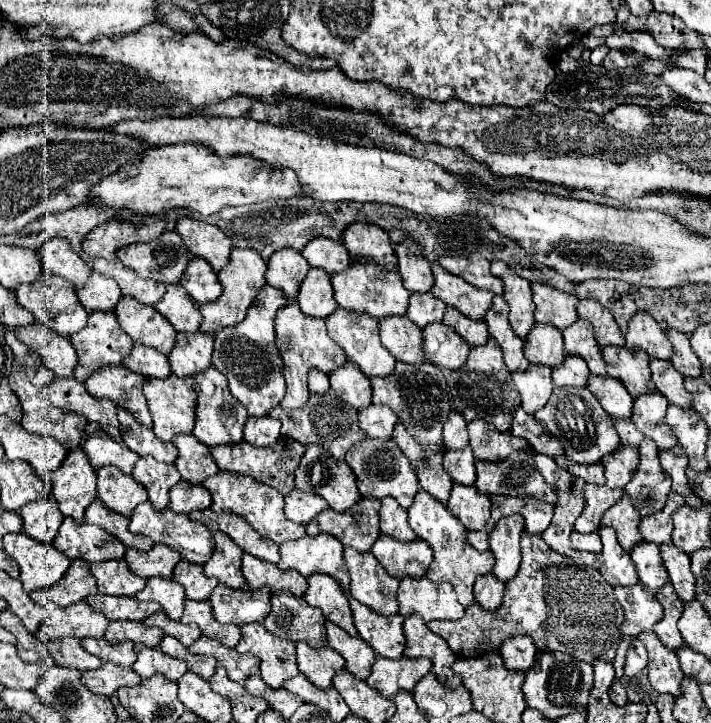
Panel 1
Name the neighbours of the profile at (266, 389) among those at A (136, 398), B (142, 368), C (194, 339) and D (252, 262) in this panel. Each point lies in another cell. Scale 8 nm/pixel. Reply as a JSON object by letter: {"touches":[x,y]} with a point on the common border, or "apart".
{"A":"apart","B":"apart","C":{"touches":[212,351]},"D":{"touches":[245,314]}}

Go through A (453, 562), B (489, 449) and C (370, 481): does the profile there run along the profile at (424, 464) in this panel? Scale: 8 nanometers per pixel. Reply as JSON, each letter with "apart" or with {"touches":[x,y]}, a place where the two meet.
{"A":{"touches":[432,496]},"B":"apart","C":{"touches":[408,461]}}

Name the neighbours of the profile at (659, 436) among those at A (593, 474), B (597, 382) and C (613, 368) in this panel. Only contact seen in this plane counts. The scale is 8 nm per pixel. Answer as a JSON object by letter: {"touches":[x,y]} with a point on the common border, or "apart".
{"A":"apart","B":{"touches":[632,407]},"C":{"touches":[646,393]}}

